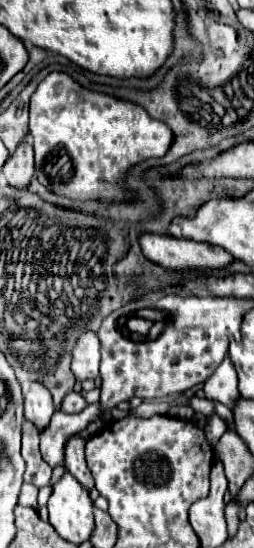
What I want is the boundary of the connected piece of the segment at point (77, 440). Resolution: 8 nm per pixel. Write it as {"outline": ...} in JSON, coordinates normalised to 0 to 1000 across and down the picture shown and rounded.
{"outline":[[[283,796],[260,810],[260,858],[283,861],[283,869],[339,891],[362,894],[370,891],[370,872],[339,850],[331,839],[331,803],[315,796]]]}

